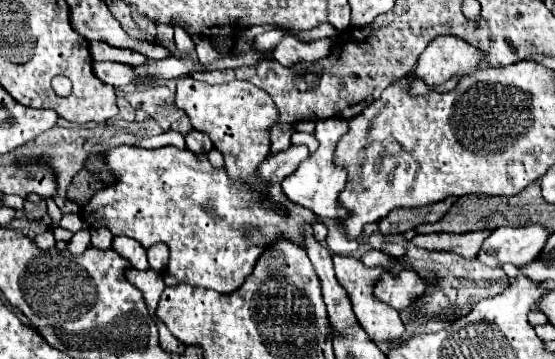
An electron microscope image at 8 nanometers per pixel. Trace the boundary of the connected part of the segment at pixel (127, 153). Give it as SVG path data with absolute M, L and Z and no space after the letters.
M122 145L106 149L106 163L116 173L116 183L98 191L82 207L82 217L90 223L104 219L112 235L126 235L140 245L154 245L158 241L166 243L170 249L170 263L164 275L166 285L188 283L218 293L232 293L246 281L254 271L258 257L274 241L288 239L302 245L304 225L314 225L314 221L328 227L326 243L332 253L356 253L358 241L350 239L340 223L334 219L318 219L312 211L292 205L292 201L286 199L282 181L292 175L306 157L306 145L290 145L286 151L268 155L256 171L268 193L266 199L286 207L288 215L280 215L264 205L264 201L254 195L256 191L248 189L248 183L242 179L230 179L224 167L212 167L208 155L196 155L188 149L176 147L142 149Z

